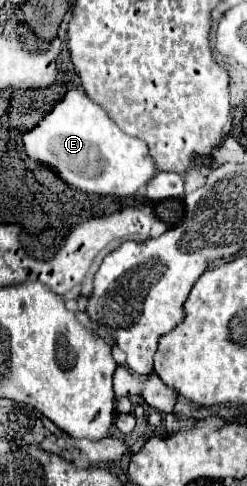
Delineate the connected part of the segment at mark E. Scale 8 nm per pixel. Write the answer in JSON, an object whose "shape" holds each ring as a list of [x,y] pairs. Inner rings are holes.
{"shape":[[[70,89],[54,109],[24,135],[28,157],[58,171],[62,181],[86,193],[126,197],[136,193],[156,173],[148,147],[138,137],[126,135],[86,93]]]}

